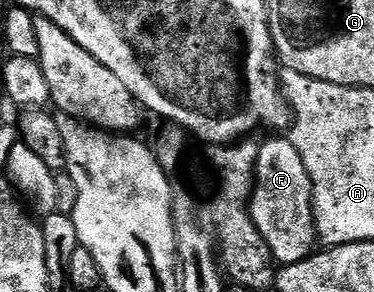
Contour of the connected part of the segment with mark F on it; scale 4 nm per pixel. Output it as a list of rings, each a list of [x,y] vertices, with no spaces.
[[[291,139],[268,140],[260,148],[260,153],[254,156],[254,187],[250,197],[250,211],[252,221],[258,226],[262,238],[266,238],[266,246],[270,246],[272,259],[277,265],[283,266],[302,262],[312,255],[317,247],[316,223],[314,222],[314,210],[312,209],[312,183],[306,174],[306,166],[294,150]]]

